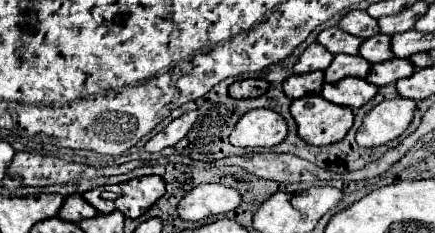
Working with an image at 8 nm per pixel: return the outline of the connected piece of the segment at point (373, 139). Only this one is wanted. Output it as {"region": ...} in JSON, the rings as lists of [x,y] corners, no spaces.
{"region":[[[400,96],[380,102],[364,116],[362,126],[356,132],[358,146],[382,146],[398,138],[410,126],[414,110],[416,102]]]}

